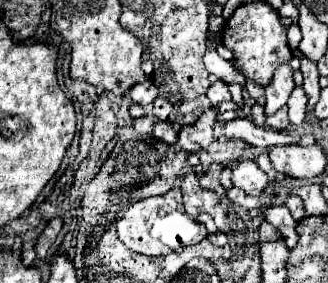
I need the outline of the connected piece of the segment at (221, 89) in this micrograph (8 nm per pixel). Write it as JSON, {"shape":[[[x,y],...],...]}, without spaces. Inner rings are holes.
{"shape":[[[217,80],[215,84],[211,84],[211,88],[207,90],[207,98],[211,100],[213,106],[219,104],[219,102],[223,102],[223,100],[231,100],[231,94],[229,94],[227,84],[221,82],[221,80]]]}

